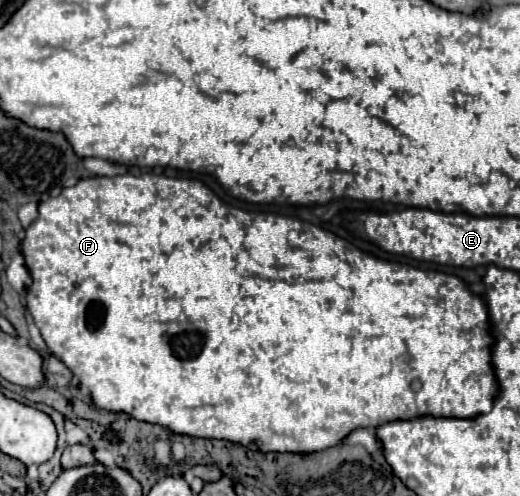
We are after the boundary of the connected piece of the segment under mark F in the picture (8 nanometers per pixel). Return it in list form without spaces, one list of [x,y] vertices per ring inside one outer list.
[[[127,172],[126,175],[116,175],[116,177],[88,177],[88,179],[80,179],[74,187],[66,187],[58,197],[50,197],[44,203],[38,203],[38,217],[34,219],[34,223],[30,227],[24,229],[24,239],[22,239],[22,255],[24,255],[24,263],[26,269],[32,277],[32,285],[26,287],[26,311],[32,315],[34,325],[40,329],[48,351],[62,361],[70,373],[74,375],[74,379],[78,379],[78,387],[86,387],[90,397],[92,397],[92,405],[100,407],[100,409],[108,409],[108,411],[122,411],[132,415],[138,421],[146,421],[146,423],[158,423],[166,429],[170,429],[172,433],[178,435],[190,435],[190,437],[208,437],[208,439],[226,439],[232,443],[240,443],[248,449],[258,449],[258,451],[290,451],[290,453],[314,453],[314,451],[322,451],[326,447],[334,447],[334,443],[340,443],[350,431],[354,431],[354,427],[378,427],[382,423],[388,421],[396,421],[396,419],[414,419],[418,415],[432,415],[432,417],[476,417],[480,413],[486,413],[492,403],[494,397],[498,393],[498,385],[496,385],[496,377],[494,377],[494,369],[490,365],[490,347],[494,343],[492,335],[490,335],[490,323],[488,323],[488,311],[484,301],[478,295],[472,295],[464,283],[454,277],[454,275],[446,275],[446,273],[438,273],[438,271],[422,271],[404,263],[392,263],[392,261],[384,261],[384,259],[376,259],[360,249],[356,249],[354,245],[350,245],[348,241],[336,237],[330,231],[324,231],[316,225],[303,221],[294,217],[286,217],[282,215],[274,215],[274,213],[248,213],[236,207],[230,207],[226,203],[222,203],[202,181],[196,179],[180,179],[180,177],[166,177],[163,174],[142,173],[141,175],[133,175]]]

